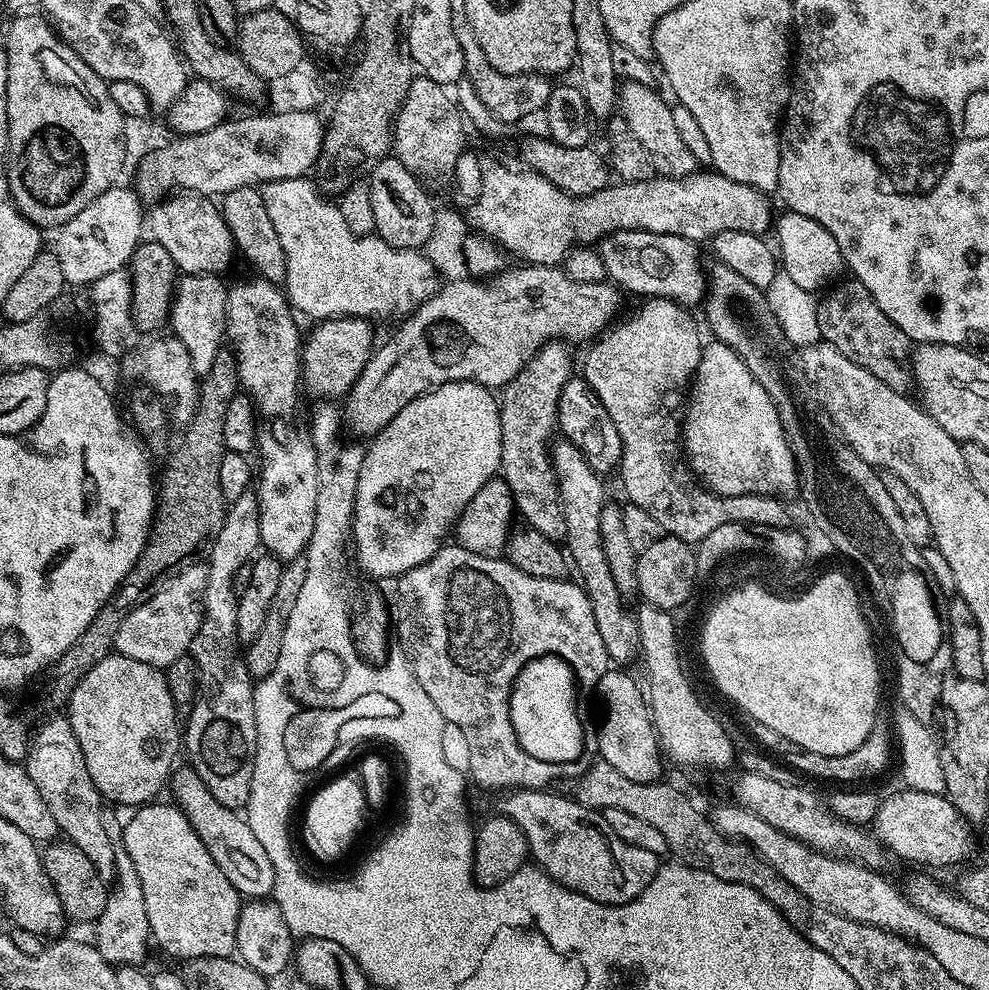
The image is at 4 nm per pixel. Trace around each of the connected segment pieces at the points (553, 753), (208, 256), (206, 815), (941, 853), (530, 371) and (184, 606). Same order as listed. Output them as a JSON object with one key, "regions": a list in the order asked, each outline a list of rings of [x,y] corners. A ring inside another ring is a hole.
{"regions":[[[[455,542],[445,543],[422,566],[414,566],[406,574],[395,581],[396,597],[390,607],[390,620],[394,625],[394,636],[400,639],[399,651],[406,663],[412,668],[414,678],[430,694],[430,702],[438,706],[442,718],[460,731],[464,744],[468,747],[467,775],[476,784],[484,788],[504,788],[503,790],[519,790],[521,788],[547,789],[556,786],[559,780],[572,780],[584,775],[592,767],[598,756],[598,728],[588,717],[588,695],[597,691],[602,674],[610,667],[608,651],[602,642],[602,634],[598,634],[598,626],[594,622],[594,612],[590,606],[590,598],[583,587],[571,579],[551,580],[550,578],[534,578],[522,570],[518,570],[507,559],[494,556],[479,556],[470,550],[460,547]]],[[[172,194],[153,203],[151,208],[146,216],[147,231],[151,239],[166,246],[181,273],[193,276],[224,274],[231,266],[236,244],[215,199],[199,194]]],[[[191,766],[177,767],[170,777],[171,799],[176,807],[186,814],[190,826],[202,838],[202,846],[210,850],[210,858],[218,862],[218,870],[230,878],[230,882],[240,891],[241,897],[262,900],[271,897],[274,893],[274,866],[262,842],[258,842],[254,830],[250,830],[247,819],[239,811],[222,806],[214,794],[198,778],[198,774]]],[[[903,790],[893,796],[884,796],[880,801],[876,816],[870,828],[877,840],[889,853],[900,860],[909,860],[912,864],[925,864],[928,868],[948,868],[951,864],[960,864],[972,852],[973,829],[965,818],[955,809],[948,797],[939,792],[913,792]]],[[[563,341],[544,344],[511,382],[501,389],[498,400],[502,431],[501,479],[507,482],[513,505],[526,520],[524,522],[557,542],[562,542],[566,536],[566,518],[552,466],[550,443],[557,427],[558,398],[561,397],[562,387],[574,372],[569,351],[571,349]]],[[[196,562],[185,563],[179,571],[169,575],[151,595],[129,609],[118,627],[115,655],[134,658],[134,662],[146,662],[155,668],[167,670],[179,656],[191,649],[194,634],[198,634],[198,626],[204,617],[204,595],[208,582],[207,563],[194,563]]]]}

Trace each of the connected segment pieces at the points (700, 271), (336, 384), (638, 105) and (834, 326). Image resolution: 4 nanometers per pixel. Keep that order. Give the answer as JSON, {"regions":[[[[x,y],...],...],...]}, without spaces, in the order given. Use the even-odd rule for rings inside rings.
{"regions":[[[[642,230],[610,232],[598,244],[606,277],[617,288],[625,293],[633,292],[639,298],[673,300],[685,306],[699,305],[710,288],[706,268],[700,265],[700,252],[696,248],[699,248],[697,241]]],[[[338,316],[335,320],[321,320],[312,333],[307,333],[300,354],[302,388],[305,393],[320,398],[343,397],[362,374],[366,362],[374,351],[372,344],[373,325],[358,316]]],[[[624,82],[618,88],[618,112],[624,121],[634,130],[634,138],[646,146],[652,159],[652,170],[657,176],[691,176],[697,171],[698,165],[694,154],[686,150],[682,137],[674,127],[672,104],[664,101],[655,87]]],[[[847,279],[833,283],[823,293],[825,296],[819,297],[817,320],[820,340],[842,350],[850,362],[858,362],[862,370],[870,370],[870,374],[874,374],[874,378],[882,378],[886,386],[907,393],[914,384],[908,336],[902,334],[902,330],[898,330],[898,326],[894,326],[886,314],[882,314],[878,302],[874,302],[870,290],[866,290],[862,282]]]]}

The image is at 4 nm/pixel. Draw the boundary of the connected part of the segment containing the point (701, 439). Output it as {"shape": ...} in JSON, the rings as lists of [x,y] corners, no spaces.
{"shape":[[[715,338],[709,341],[701,347],[696,375],[690,385],[690,403],[682,416],[682,448],[692,475],[719,496],[788,498],[797,491],[798,469],[776,403],[734,349]]]}

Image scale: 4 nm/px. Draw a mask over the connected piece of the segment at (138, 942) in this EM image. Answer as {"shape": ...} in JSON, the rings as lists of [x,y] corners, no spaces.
{"shape":[[[122,818],[116,822],[116,828],[112,832],[105,829],[105,833],[110,837],[110,846],[115,854],[115,877],[113,879],[106,906],[103,907],[102,914],[94,922],[96,937],[94,943],[97,950],[102,954],[108,964],[113,966],[134,965],[140,966],[150,948],[151,932],[149,930],[149,919],[146,918],[145,899],[142,897],[142,886],[138,879],[138,872],[134,869],[134,862],[125,850],[124,842],[124,822]]]}

